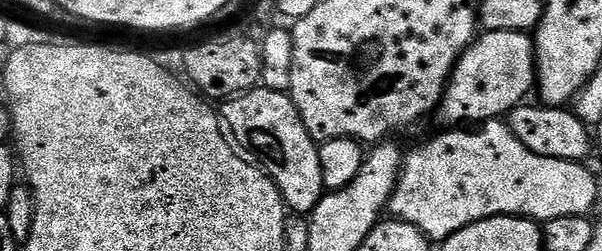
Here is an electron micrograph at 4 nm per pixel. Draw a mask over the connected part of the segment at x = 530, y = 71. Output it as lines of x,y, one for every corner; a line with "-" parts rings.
484,31
456,62
448,88
440,99
438,116
444,125
483,125
499,120
520,106
536,87
536,45
531,34

